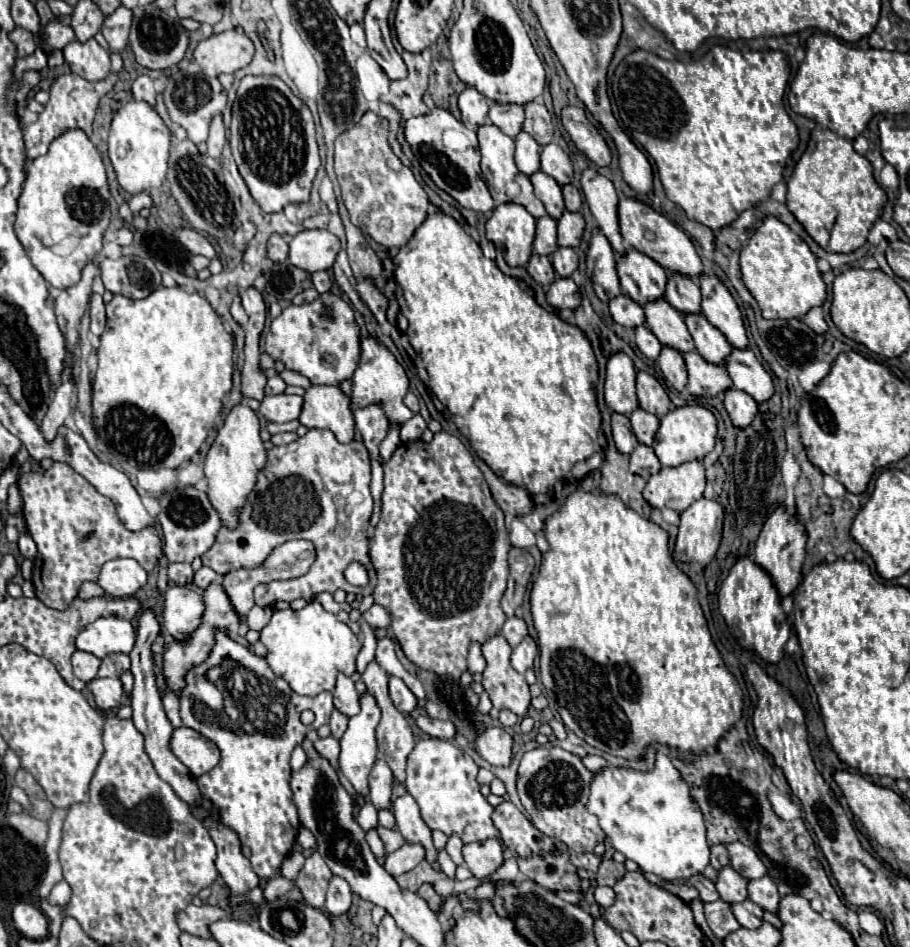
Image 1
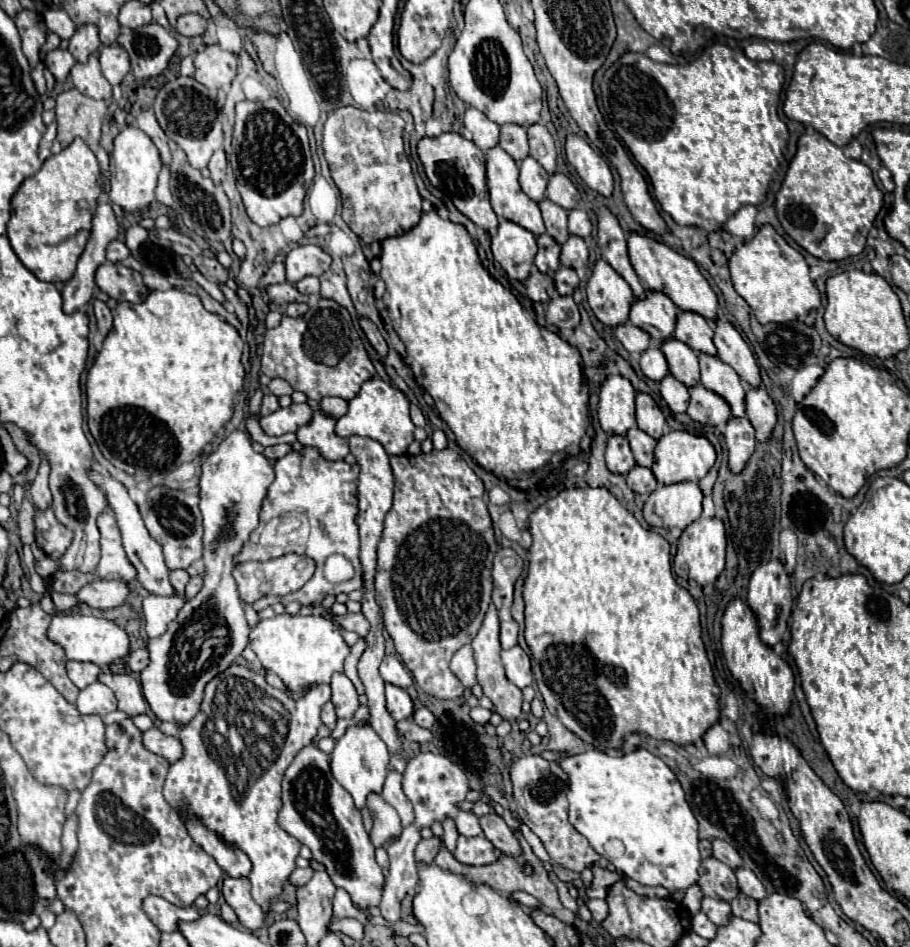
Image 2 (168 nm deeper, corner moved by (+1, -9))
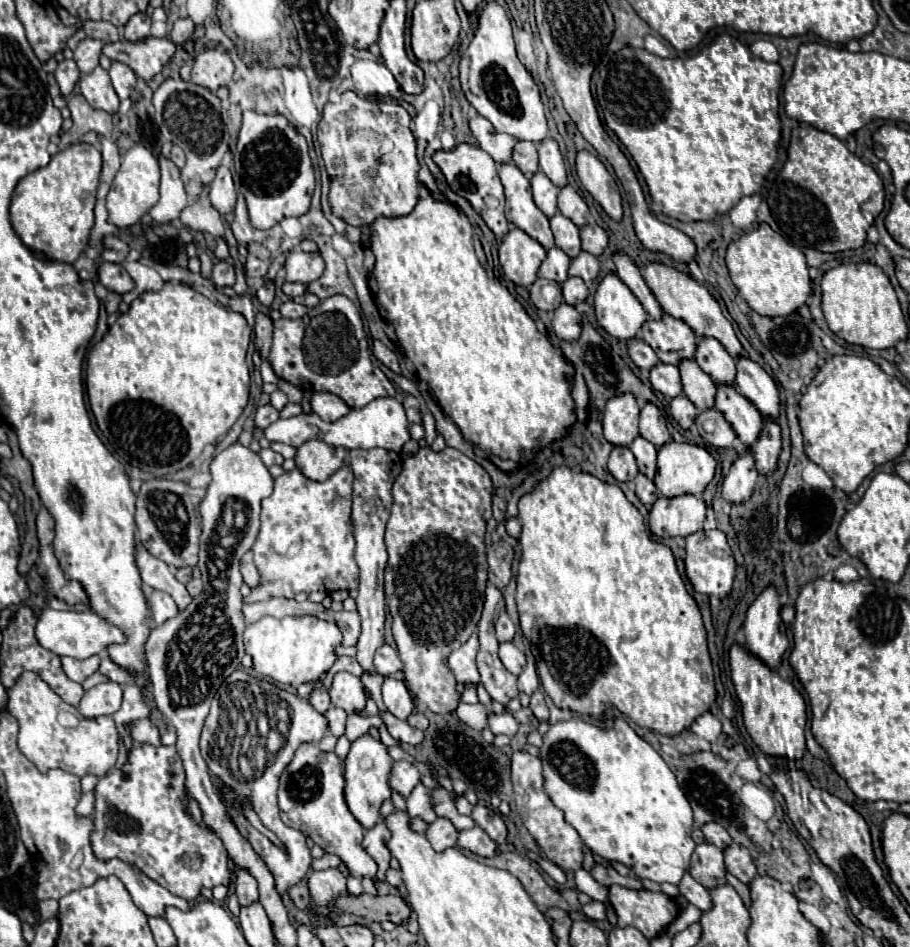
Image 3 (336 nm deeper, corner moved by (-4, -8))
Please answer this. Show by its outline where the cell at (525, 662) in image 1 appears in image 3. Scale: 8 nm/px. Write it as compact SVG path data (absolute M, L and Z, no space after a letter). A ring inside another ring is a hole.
M511 642L511 644L501 644L499 646L499 658L503 662L503 666L511 672L511 674L521 674L527 660L525 654Z

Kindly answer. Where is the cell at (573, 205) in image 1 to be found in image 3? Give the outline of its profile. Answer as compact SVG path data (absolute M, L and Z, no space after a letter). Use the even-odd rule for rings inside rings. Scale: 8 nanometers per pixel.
M585 224L581 228L581 246L585 252L591 252L593 256L601 256L601 252L607 248L607 234L597 224Z

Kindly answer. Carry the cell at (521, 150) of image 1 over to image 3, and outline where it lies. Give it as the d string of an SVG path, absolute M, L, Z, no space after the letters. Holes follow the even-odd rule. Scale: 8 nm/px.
M541 170L533 174L531 188L533 188L533 200L535 200L537 208L545 216L551 218L557 212L557 192L559 192L559 188Z

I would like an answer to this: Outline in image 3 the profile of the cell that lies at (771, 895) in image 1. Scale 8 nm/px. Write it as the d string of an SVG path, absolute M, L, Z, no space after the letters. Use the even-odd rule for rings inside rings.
M731 844L729 848L725 848L725 866L727 872L731 872L735 878L739 878L743 884L751 884L757 878L757 868L753 858L749 856L749 852L739 846L739 844Z

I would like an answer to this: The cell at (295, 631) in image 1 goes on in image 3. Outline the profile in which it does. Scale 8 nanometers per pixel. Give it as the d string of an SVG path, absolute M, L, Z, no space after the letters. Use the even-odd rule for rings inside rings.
M265 616L257 620L255 624L249 624L245 634L245 650L253 656L253 668L255 672L263 676L271 676L281 684L299 686L303 682L319 678L323 672L327 672L333 662L337 660L335 648L341 646L341 632L335 624L313 618L313 616L301 616L301 618L273 618Z

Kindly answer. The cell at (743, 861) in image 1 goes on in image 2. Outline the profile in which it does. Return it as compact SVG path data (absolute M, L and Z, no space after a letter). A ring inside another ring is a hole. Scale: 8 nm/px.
M714 839L712 841L712 855L716 859L720 859L722 863L726 863L728 867L732 867L732 869L742 865L742 857L738 855L738 851L730 843L726 843L722 839Z

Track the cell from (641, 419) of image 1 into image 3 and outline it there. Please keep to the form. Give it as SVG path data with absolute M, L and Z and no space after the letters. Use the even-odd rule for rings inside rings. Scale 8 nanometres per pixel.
M637 436L637 438L631 442L629 448L631 448L631 452L633 452L635 458L637 458L639 472L645 474L647 478L653 478L655 472L657 472L657 448L655 448L649 440L645 440L645 438L641 438L641 436Z

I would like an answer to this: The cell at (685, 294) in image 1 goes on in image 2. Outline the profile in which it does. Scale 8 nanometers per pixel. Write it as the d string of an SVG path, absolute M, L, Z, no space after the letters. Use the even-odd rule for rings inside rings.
M678 313L678 323L676 323L676 331L674 337L686 345L690 345L690 349L694 349L696 353L714 353L716 357L716 349L712 343L714 331L710 327L710 323L700 317L698 313Z

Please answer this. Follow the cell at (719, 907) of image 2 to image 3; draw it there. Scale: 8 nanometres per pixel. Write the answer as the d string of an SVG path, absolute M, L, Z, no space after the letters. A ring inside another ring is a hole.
M685 874L683 880L679 882L679 890L681 890L681 894L683 894L691 904L695 904L701 912L707 912L707 910L713 908L711 894L709 894L699 882L695 882L689 874Z

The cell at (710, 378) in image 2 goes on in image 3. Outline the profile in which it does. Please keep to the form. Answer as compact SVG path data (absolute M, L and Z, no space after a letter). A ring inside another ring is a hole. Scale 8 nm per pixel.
M717 384L715 408L727 416L727 422L735 428L745 446L751 446L757 440L759 428L763 426L763 416L733 384Z

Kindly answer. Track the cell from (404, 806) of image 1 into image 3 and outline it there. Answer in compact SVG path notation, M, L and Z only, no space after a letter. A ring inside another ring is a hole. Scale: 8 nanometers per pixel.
M395 762L391 768L391 776L389 776L389 784L395 792L399 792L403 798L407 798L413 788L419 784L419 770L409 764L409 762Z

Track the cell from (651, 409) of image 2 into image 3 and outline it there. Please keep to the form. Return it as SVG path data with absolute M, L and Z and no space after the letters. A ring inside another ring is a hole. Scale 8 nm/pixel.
M645 402L645 406L641 408L641 420L639 420L639 434L643 438L647 438L649 442L653 442L657 448L667 444L671 440L669 432L667 432L667 424L663 414L659 412L659 408L653 402Z

